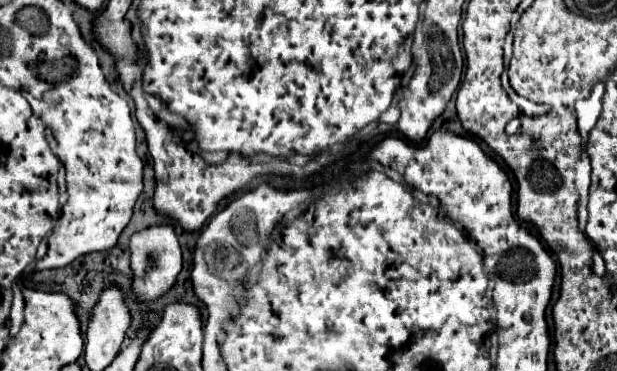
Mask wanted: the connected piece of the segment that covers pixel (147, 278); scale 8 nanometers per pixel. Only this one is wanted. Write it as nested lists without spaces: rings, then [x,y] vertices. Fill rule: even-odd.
[[[156,225],[142,229],[132,235],[130,239],[132,249],[132,271],[134,271],[134,283],[132,289],[140,301],[152,301],[164,295],[176,281],[176,275],[182,269],[182,249],[178,245],[178,237],[174,233],[172,225]]]

